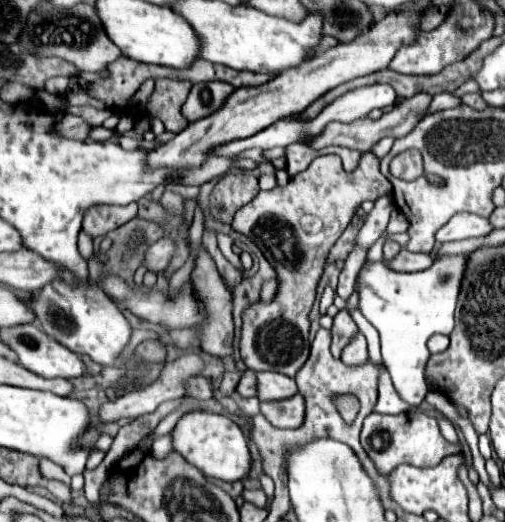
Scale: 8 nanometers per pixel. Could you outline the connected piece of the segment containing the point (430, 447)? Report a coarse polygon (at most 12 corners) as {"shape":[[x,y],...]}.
{"shape":[[423,411],[371,413],[361,445],[383,473],[461,453]]}

